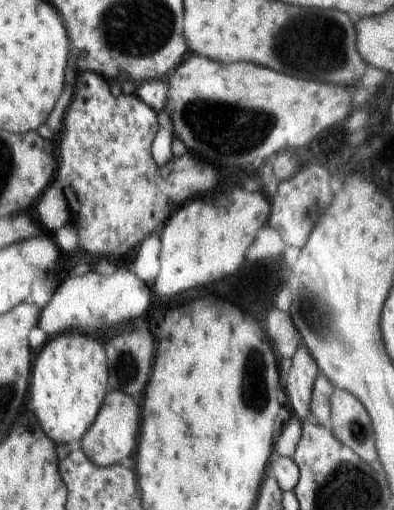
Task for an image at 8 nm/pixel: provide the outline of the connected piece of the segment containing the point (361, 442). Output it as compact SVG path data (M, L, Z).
M334 386L330 395L332 435L346 447L350 447L364 463L376 461L374 427L366 407L349 391Z

